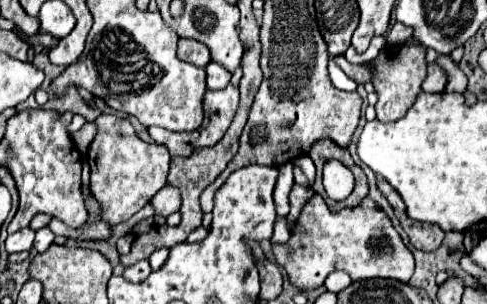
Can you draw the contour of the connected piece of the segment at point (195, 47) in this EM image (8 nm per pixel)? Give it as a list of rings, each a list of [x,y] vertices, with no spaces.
[[[181,39],[179,45],[177,45],[177,57],[181,61],[193,63],[197,67],[205,67],[211,61],[209,49],[203,43],[195,41],[195,39]]]

